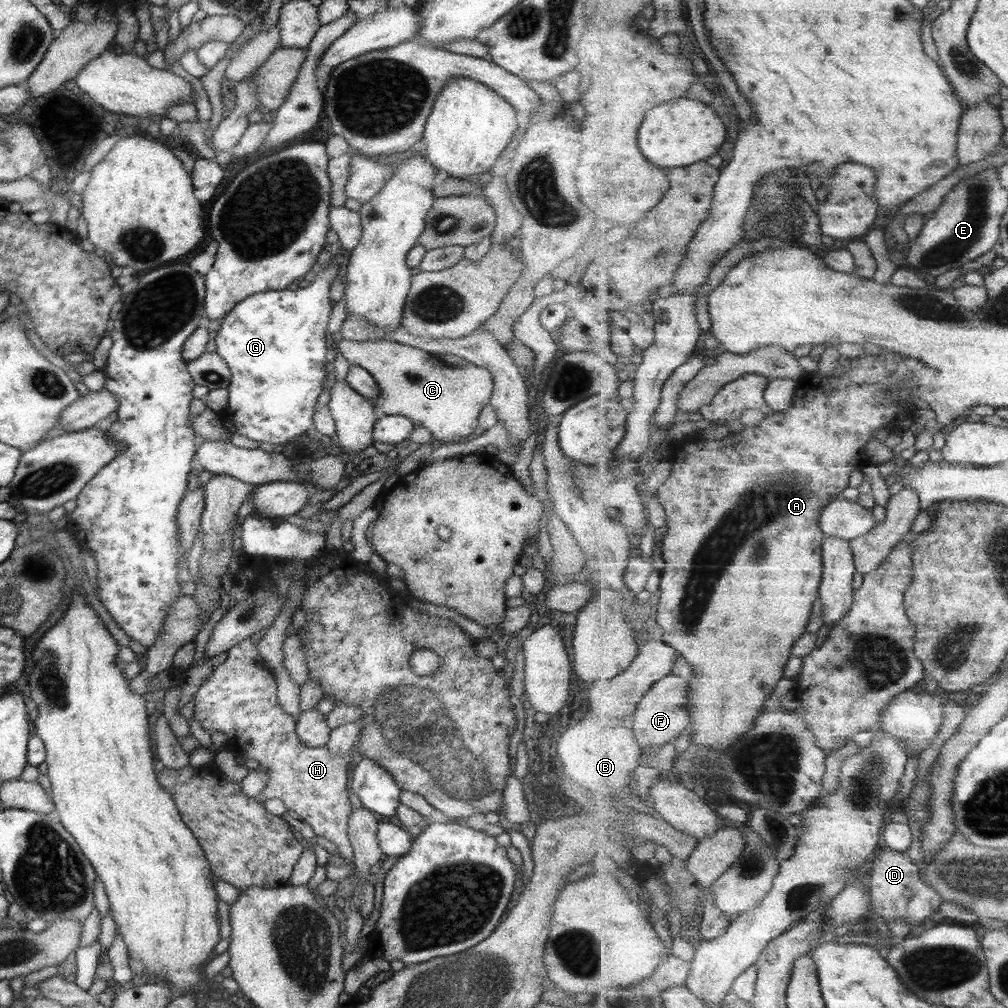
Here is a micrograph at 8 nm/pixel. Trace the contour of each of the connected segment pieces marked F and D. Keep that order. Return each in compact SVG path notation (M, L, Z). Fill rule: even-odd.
M670 675L652 684L646 695L638 702L631 726L642 748L673 743L683 730L688 730L692 724L690 704L689 680Z
M885 844L873 860L871 870L870 892L874 898L873 913L882 917L887 924L893 918L902 918L910 926L919 926L931 914L939 911L943 897L932 887L921 882L919 870L921 866L913 864L907 853L899 852Z

